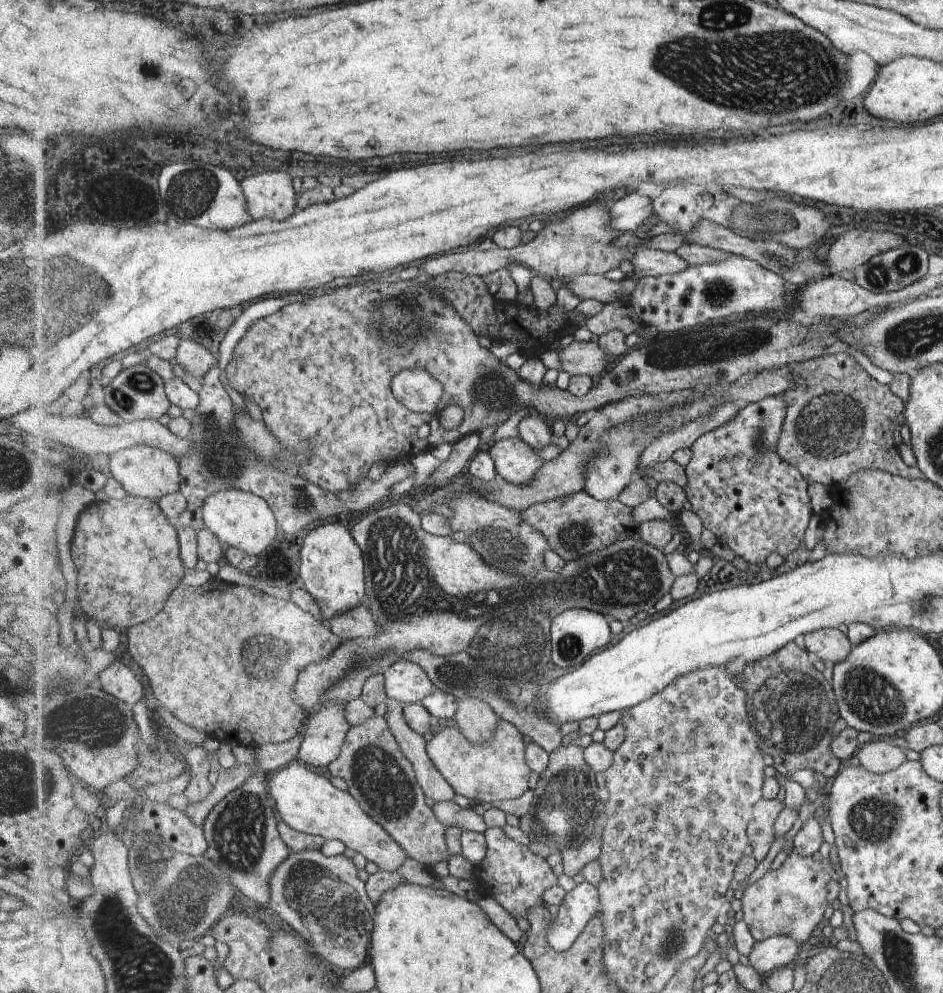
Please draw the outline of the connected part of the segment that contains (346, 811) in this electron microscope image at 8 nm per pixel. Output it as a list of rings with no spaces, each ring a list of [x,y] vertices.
[[[290,762],[268,782],[270,796],[276,800],[279,818],[291,828],[319,835],[324,840],[344,842],[354,852],[360,852],[380,869],[396,871],[407,862],[409,853],[390,834],[360,806],[358,798],[349,790],[340,790],[333,786],[327,776],[316,774],[305,768],[303,763]]]

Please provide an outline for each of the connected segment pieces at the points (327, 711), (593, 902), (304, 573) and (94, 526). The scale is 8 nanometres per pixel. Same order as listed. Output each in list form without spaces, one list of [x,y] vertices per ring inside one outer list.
[[[327,703],[308,716],[304,739],[297,757],[309,766],[329,766],[341,754],[344,740],[352,727],[346,719],[345,703]]]
[[[584,880],[568,892],[555,918],[547,922],[548,939],[562,953],[575,944],[589,921],[601,910],[600,888]]]
[[[339,521],[326,522],[312,528],[302,542],[299,576],[306,591],[318,602],[323,618],[328,621],[335,615],[367,604],[366,559],[352,530]]]
[[[127,495],[124,499],[108,499],[107,501],[95,501],[79,516],[76,522],[74,537],[65,545],[66,559],[69,570],[79,570],[79,590],[83,602],[93,602],[91,608],[85,612],[99,614],[99,620],[111,620],[109,626],[113,627],[113,604],[101,604],[101,602],[121,602],[115,604],[115,620],[117,628],[130,628],[147,622],[158,615],[169,600],[171,593],[179,586],[185,576],[186,566],[180,553],[180,540],[177,538],[177,528],[171,526],[167,516],[162,511],[158,501],[147,497],[134,497]]]

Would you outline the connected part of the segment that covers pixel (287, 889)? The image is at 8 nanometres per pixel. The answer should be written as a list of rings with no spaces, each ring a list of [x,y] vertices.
[[[301,851],[291,853],[290,857],[282,862],[271,877],[271,896],[273,896],[273,908],[277,910],[277,904],[281,906],[285,922],[293,924],[295,928],[304,926],[307,930],[299,930],[307,940],[312,941],[310,951],[317,954],[340,974],[348,973],[359,968],[360,964],[369,961],[370,944],[374,931],[374,918],[376,903],[371,900],[366,889],[366,882],[357,876],[357,866],[351,858],[339,855],[329,858],[323,851]]]

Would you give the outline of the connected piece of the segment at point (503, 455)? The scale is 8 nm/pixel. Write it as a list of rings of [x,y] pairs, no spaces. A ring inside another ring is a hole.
[[[520,436],[501,439],[489,451],[498,474],[516,485],[534,480],[535,473],[544,465],[543,458]]]

